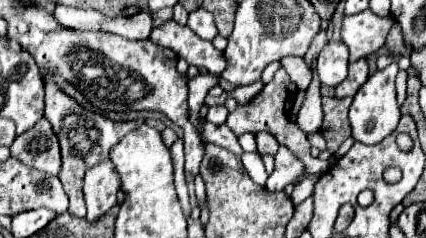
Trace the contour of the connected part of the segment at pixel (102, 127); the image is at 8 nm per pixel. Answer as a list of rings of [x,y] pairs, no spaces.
[[[51,75],[43,77],[45,81],[45,117],[49,119],[55,135],[59,137],[61,145],[61,171],[59,181],[63,183],[65,193],[69,195],[69,213],[75,217],[85,217],[85,199],[83,199],[83,177],[87,169],[95,167],[97,163],[109,161],[109,151],[133,129],[141,125],[141,121],[125,121],[117,123],[103,115],[91,113],[77,105],[71,97],[67,97],[51,79]]]

